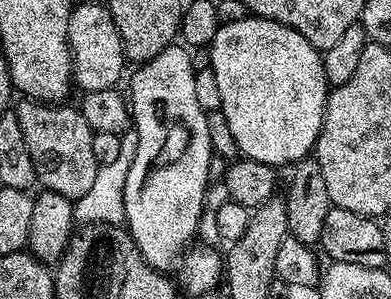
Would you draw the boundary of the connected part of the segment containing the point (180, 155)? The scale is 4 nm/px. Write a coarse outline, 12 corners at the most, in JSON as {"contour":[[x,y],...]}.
{"contour":[[182,45],[135,70],[124,226],[173,272],[212,179]]}

